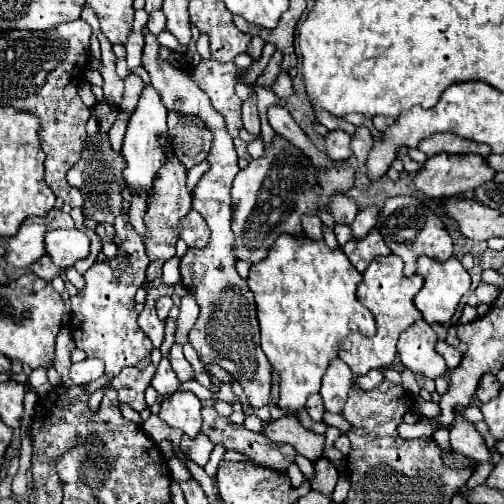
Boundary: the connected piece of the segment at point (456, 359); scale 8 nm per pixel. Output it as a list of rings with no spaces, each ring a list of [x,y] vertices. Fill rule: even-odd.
[[[437,341],[437,353],[443,355],[443,359],[447,361],[447,367],[449,369],[455,369],[461,363],[461,357],[463,357],[455,347],[447,345],[445,341]]]

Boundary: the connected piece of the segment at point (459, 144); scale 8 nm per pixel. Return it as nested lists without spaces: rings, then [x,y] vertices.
[[[433,133],[431,137],[427,137],[419,143],[419,149],[429,157],[437,155],[437,153],[477,153],[477,155],[487,157],[491,153],[489,145],[461,139],[453,133]]]

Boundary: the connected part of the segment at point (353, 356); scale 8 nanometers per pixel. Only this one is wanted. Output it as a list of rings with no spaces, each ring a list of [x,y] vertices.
[[[387,255],[387,257],[377,257],[365,271],[363,271],[363,281],[357,285],[357,297],[359,301],[375,313],[375,323],[377,323],[377,333],[375,337],[363,337],[355,325],[350,324],[350,334],[341,339],[339,345],[339,357],[349,365],[349,369],[355,375],[365,375],[371,369],[379,367],[389,367],[397,355],[397,339],[399,335],[413,325],[413,321],[421,319],[419,309],[413,305],[413,297],[419,293],[423,287],[423,277],[419,273],[405,277],[403,275],[403,261],[397,255]]]

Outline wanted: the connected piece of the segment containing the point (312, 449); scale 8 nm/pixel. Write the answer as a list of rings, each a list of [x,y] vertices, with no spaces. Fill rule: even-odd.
[[[287,415],[281,419],[271,419],[271,425],[263,429],[265,437],[275,443],[289,443],[297,447],[297,453],[305,455],[309,461],[317,461],[323,455],[325,435],[317,435],[297,421],[295,415]]]

